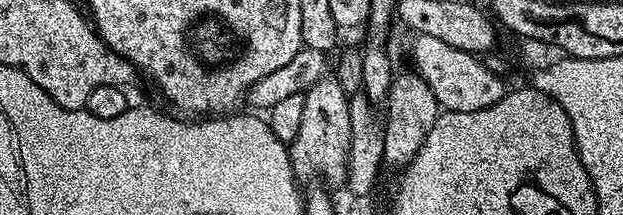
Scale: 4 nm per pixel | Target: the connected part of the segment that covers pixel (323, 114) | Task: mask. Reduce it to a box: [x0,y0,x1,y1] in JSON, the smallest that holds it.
[288,76,352,185]

